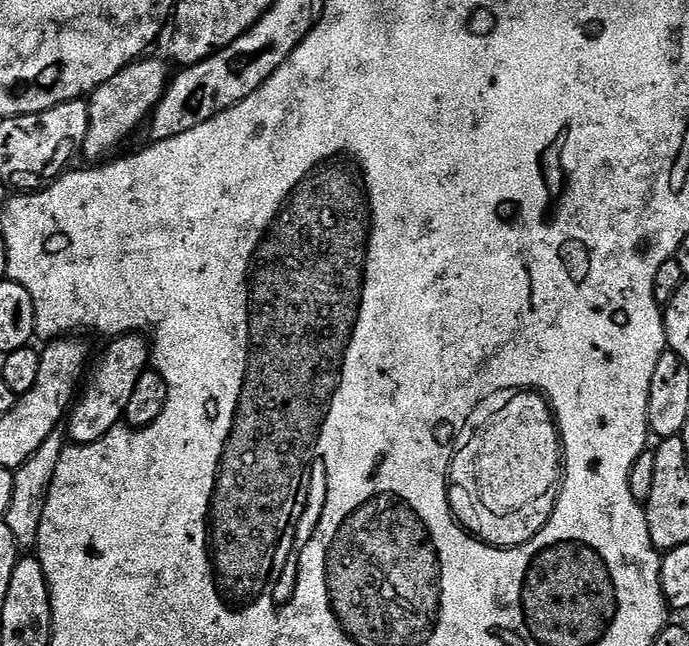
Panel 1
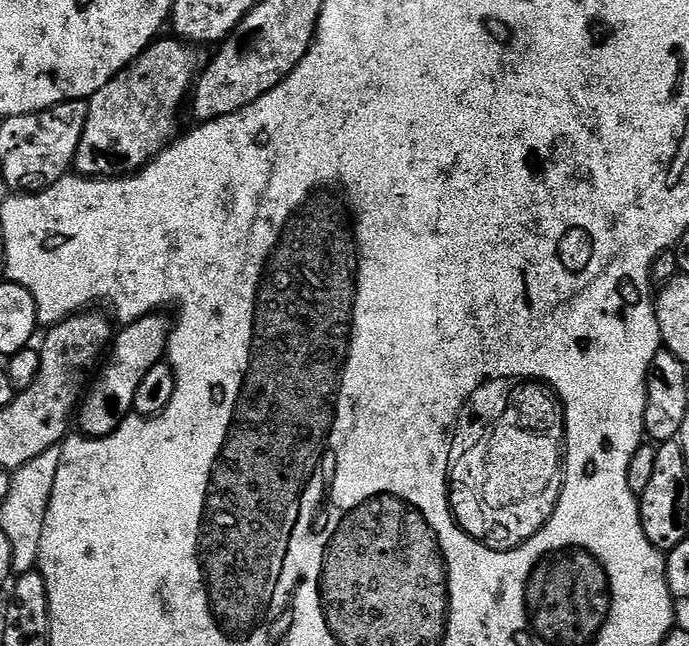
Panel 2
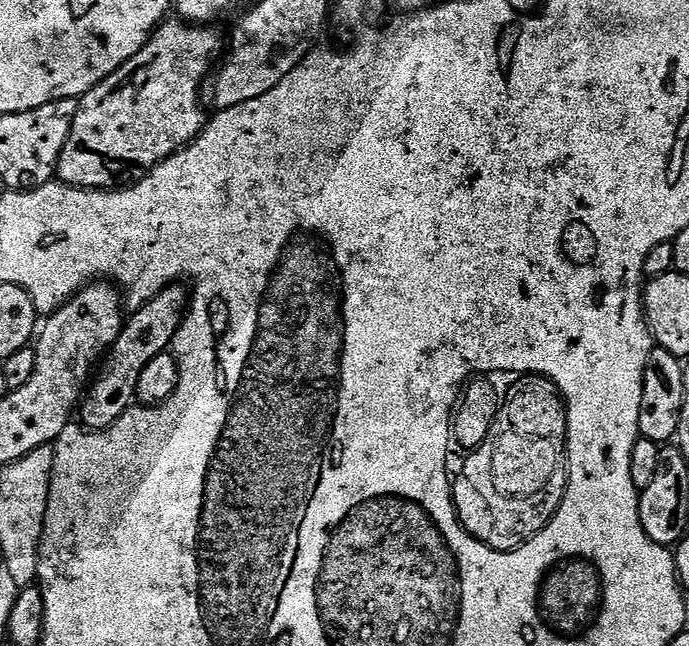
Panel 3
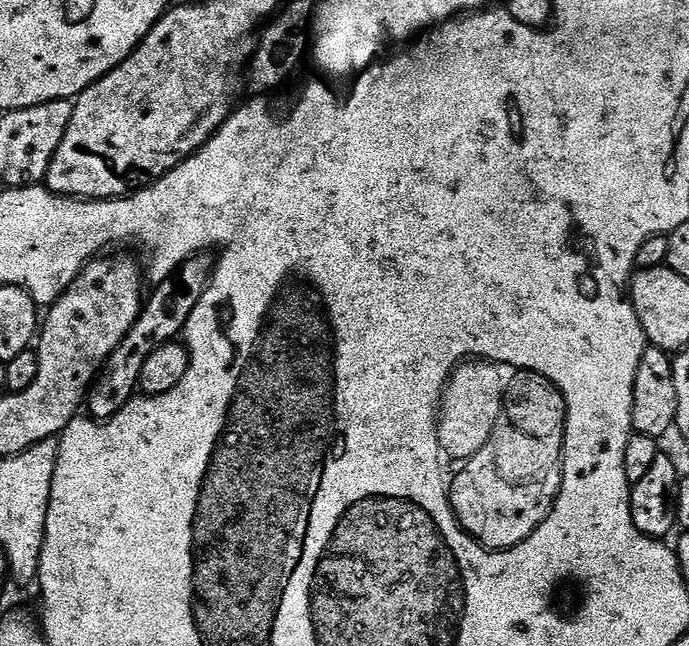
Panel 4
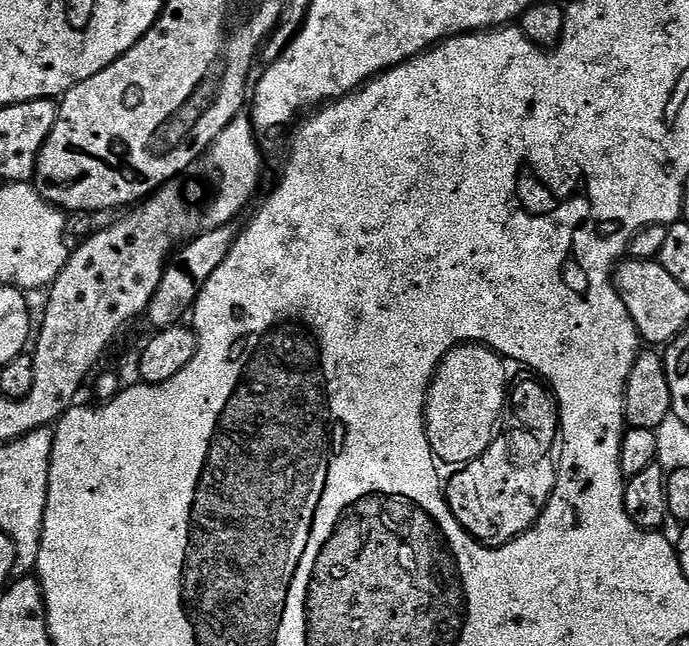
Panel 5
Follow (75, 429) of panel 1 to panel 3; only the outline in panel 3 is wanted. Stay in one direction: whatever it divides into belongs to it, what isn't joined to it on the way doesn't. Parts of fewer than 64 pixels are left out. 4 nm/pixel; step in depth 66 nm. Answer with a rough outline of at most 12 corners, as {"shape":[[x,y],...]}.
{"shape":[[168,284],[125,319],[78,420],[109,428],[142,370],[171,349],[190,292]]}

